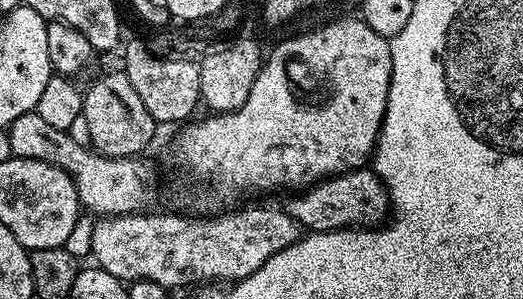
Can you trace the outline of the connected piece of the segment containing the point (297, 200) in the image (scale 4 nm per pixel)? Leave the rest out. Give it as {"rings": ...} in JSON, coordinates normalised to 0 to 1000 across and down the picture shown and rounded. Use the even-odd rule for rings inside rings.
{"rings":[[[709,562],[629,589],[620,605],[606,609],[602,622],[587,625],[579,645],[560,649],[566,652],[551,679],[541,679],[539,699],[562,722],[562,736],[589,776],[704,763],[713,749],[732,746],[746,716],[742,629]]]}

